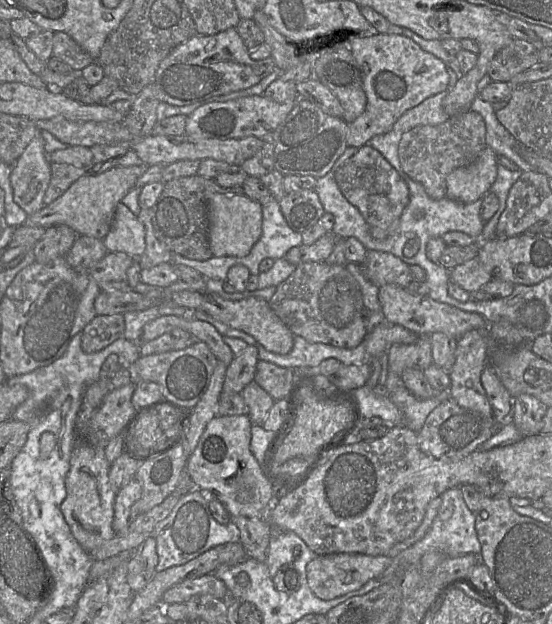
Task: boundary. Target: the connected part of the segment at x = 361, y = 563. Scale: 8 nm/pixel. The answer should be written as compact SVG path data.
M334 553L321 555L306 566L307 583L319 599L329 601L360 589L369 580L379 576L391 564L393 558L386 555Z

